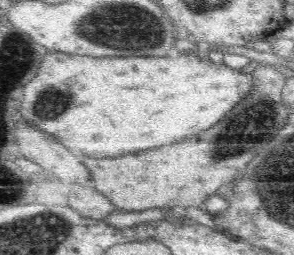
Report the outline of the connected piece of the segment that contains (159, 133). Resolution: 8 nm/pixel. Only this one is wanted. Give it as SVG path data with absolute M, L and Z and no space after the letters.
M50 52L44 56L38 74L24 86L24 90L26 92L18 110L20 116L38 126L38 130L54 134L68 148L76 148L86 156L108 158L172 144L214 126L254 90L254 75L232 70L224 64L218 68L218 64L210 62L208 58L200 60L194 54L184 54L178 58L92 58Z

